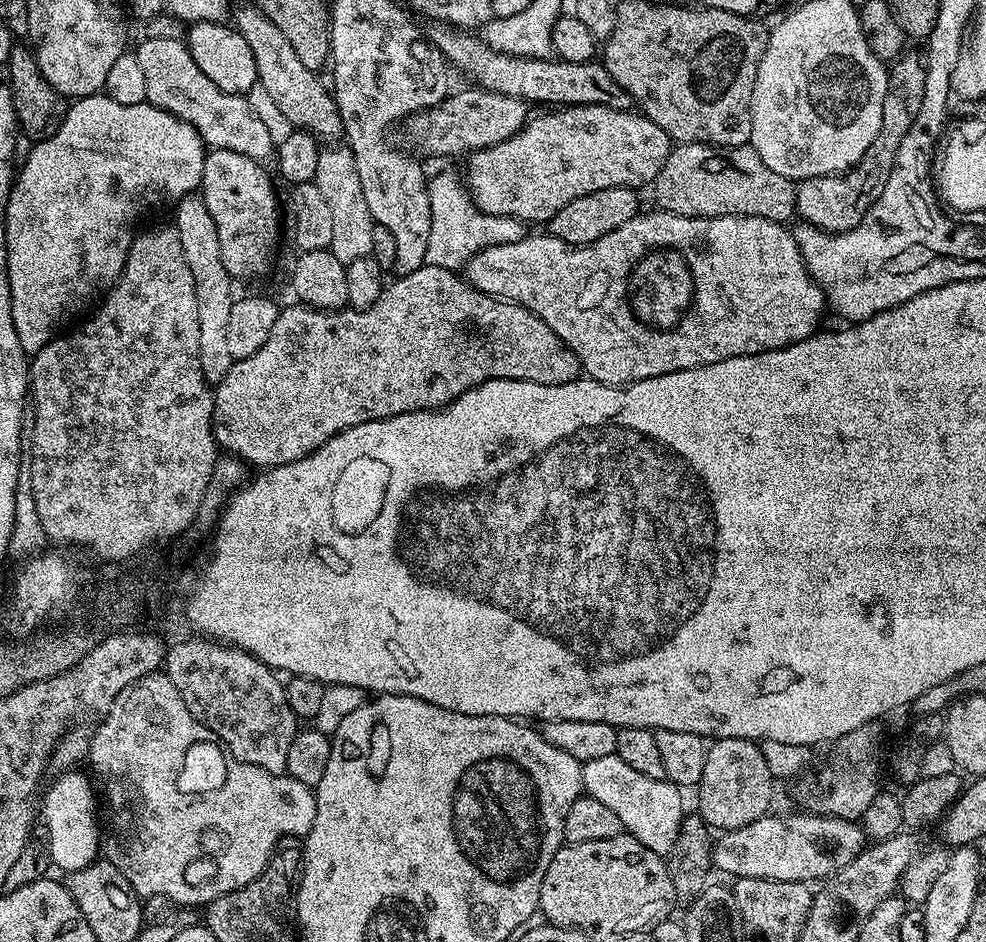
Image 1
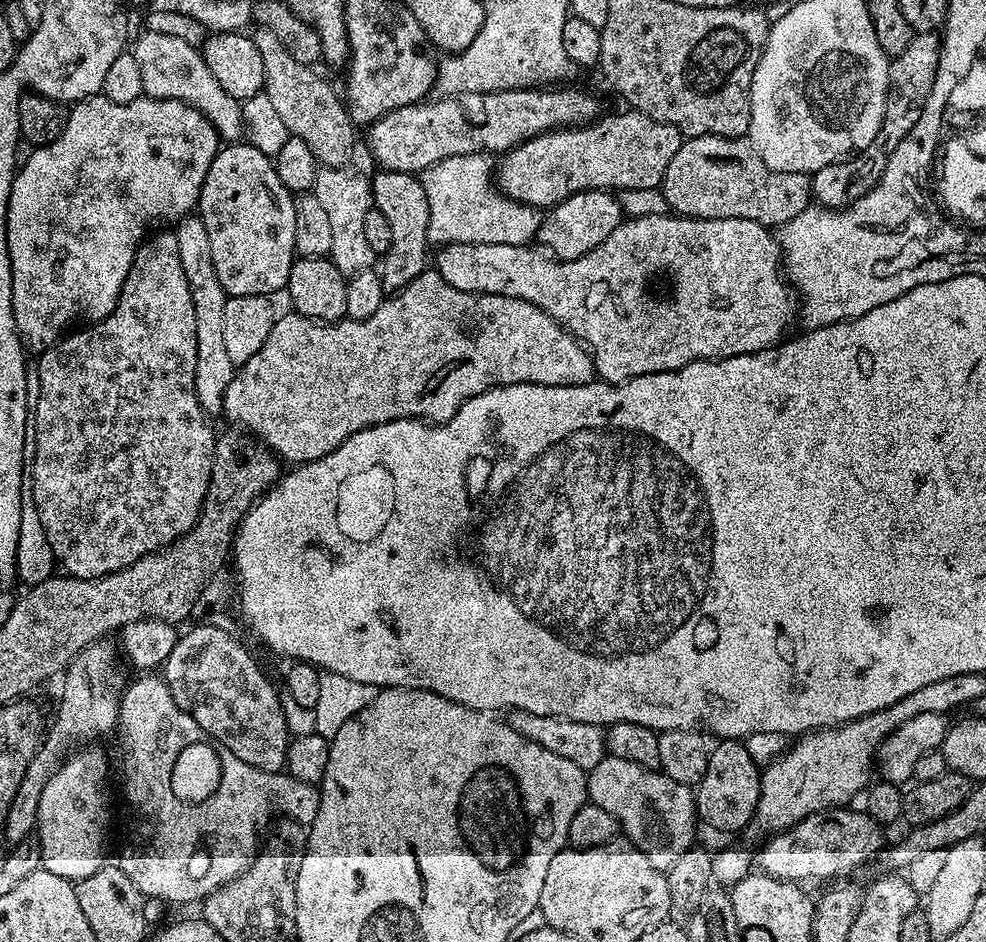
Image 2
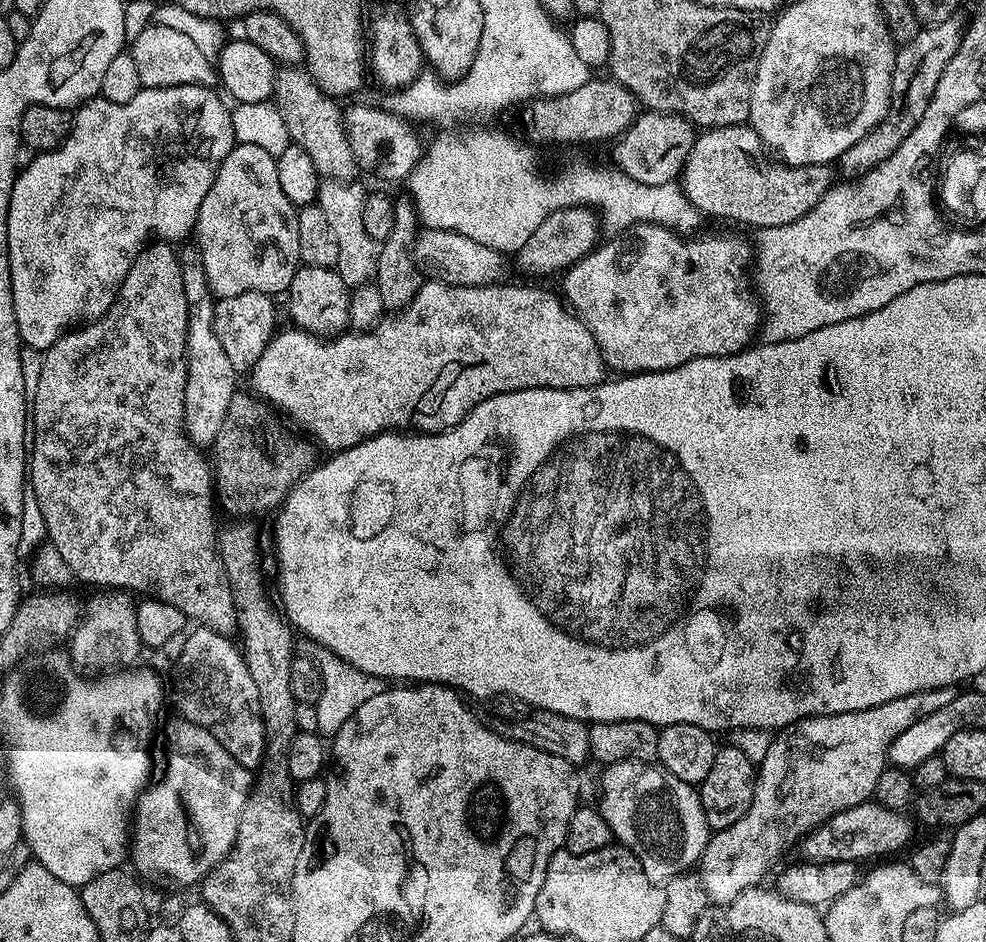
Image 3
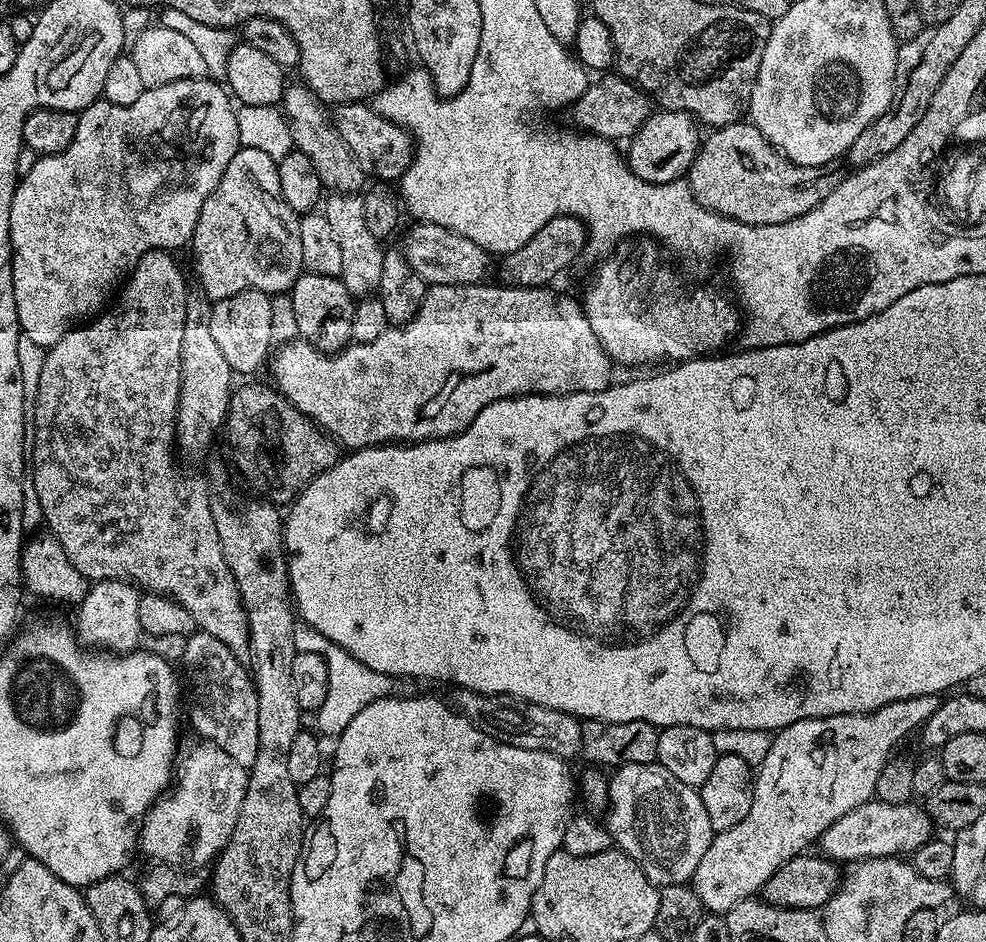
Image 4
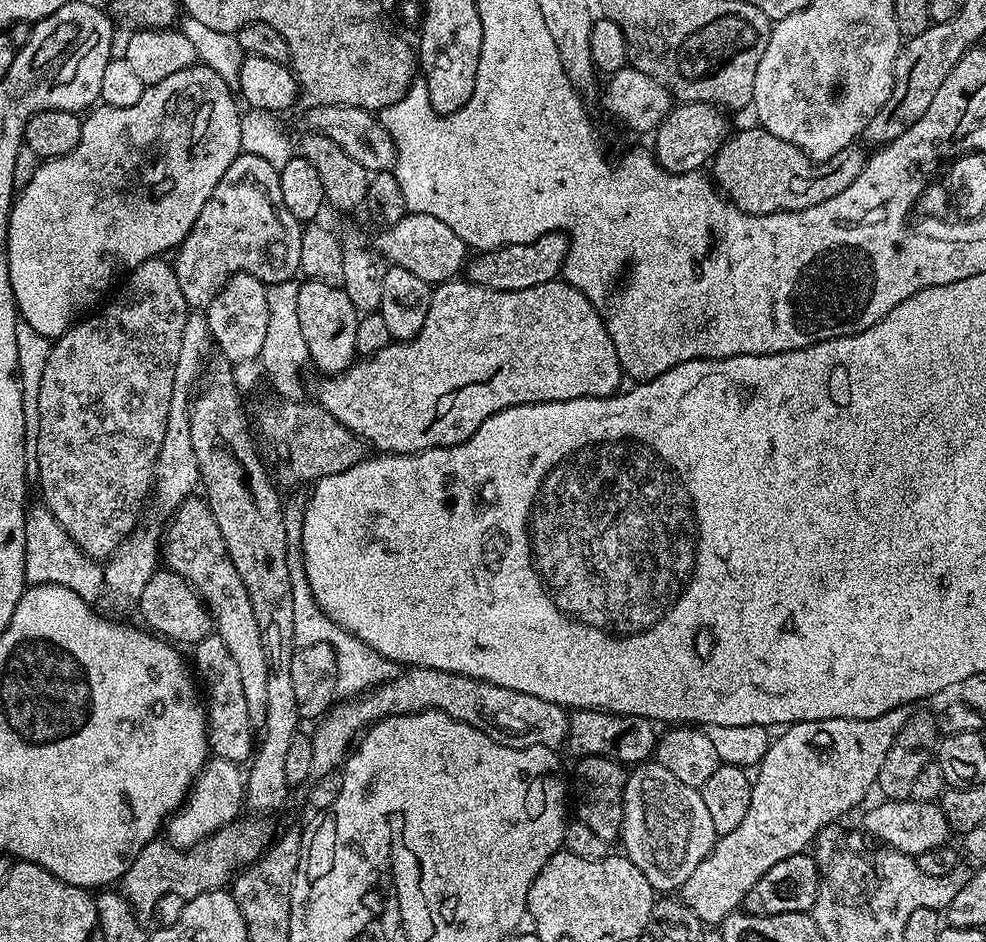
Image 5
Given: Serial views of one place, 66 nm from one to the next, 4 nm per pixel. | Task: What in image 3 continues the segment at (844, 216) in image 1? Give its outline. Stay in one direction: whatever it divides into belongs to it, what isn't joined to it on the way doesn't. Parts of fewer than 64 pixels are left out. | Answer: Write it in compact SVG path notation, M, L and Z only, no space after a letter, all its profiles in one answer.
M955 15L946 22L921 27L918 38L897 51L892 71L892 101L888 103L888 112L876 131L868 132L861 140L854 142L850 150L840 155L838 176L841 181L855 182L861 176L870 174L870 170L882 166L882 162L886 162L886 158L890 158L890 154L894 154L894 150L898 150L898 146L910 138L910 130L922 122L922 114L926 114L926 106L930 106L930 98L934 98L934 90L938 90L938 78L942 78L942 70L946 70L946 66L950 66L950 58L958 54L962 35L960 19L959 15Z

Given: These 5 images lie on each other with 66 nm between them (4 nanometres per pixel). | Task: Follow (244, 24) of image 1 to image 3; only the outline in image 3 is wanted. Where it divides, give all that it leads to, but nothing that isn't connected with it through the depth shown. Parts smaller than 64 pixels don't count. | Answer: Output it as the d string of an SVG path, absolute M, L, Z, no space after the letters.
M300 66L277 67L272 100L278 114L282 114L282 122L286 122L286 130L292 143L302 146L302 150L310 154L321 178L350 181L357 179L358 165L354 150L350 150L350 138L344 129L341 105L336 105L339 103L316 85L307 70Z

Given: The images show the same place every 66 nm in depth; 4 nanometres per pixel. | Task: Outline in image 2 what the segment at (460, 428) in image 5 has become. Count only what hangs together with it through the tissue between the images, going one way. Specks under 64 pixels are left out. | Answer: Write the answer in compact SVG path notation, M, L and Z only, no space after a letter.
M426 270L422 274L418 274L418 278L411 280L401 292L385 298L382 306L378 306L378 310L374 310L374 314L370 314L370 318L365 320L345 318L335 322L321 322L311 320L308 316L301 316L295 310L288 310L285 316L284 313L277 315L274 326L270 330L270 338L266 338L266 342L262 342L262 350L258 350L258 354L254 354L254 358L250 358L245 364L239 365L232 376L230 386L226 386L222 416L223 419L226 418L232 423L229 425L239 426L245 433L255 436L263 447L275 453L281 461L289 460L289 465L299 466L330 454L335 448L342 446L342 442L346 442L346 438L391 420L423 420L442 424L449 420L470 398L481 396L491 388L501 388L503 384L582 386L593 383L595 376L596 368L592 365L591 351L538 306L534 306L522 298L454 290L454 286L446 283L440 272Z

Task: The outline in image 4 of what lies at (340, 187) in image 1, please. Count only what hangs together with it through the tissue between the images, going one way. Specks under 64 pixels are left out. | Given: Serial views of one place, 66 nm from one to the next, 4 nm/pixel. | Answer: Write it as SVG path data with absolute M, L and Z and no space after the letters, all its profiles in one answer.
M337 192L329 195L322 204L326 222L330 222L330 227L334 229L334 238L342 249L342 274L339 278L353 298L373 295L379 289L382 282L382 262L386 251L382 241L374 238L374 234L370 234L370 229L366 226L366 217L362 211L363 201L363 195Z

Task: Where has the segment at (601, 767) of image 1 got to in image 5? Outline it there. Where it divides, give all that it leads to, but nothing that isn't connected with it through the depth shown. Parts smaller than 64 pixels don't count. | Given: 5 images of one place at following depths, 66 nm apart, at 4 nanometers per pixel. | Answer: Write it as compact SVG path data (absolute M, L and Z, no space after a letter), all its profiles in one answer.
M655 762L628 772L620 837L624 844L623 855L646 874L646 882L660 894L672 894L681 888L686 878L694 874L698 862L712 853L718 839L700 789L686 786L686 782L674 778L666 766Z

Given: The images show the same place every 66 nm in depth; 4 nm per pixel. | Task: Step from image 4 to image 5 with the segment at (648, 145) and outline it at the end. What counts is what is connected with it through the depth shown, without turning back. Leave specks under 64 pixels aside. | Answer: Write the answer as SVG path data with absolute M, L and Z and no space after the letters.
M681 103L656 127L654 159L668 172L698 172L715 157L717 148L729 135L728 120L715 104Z

